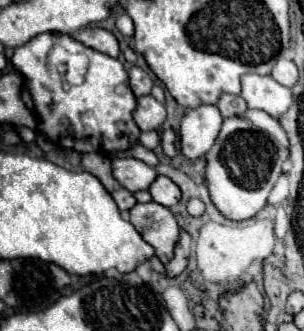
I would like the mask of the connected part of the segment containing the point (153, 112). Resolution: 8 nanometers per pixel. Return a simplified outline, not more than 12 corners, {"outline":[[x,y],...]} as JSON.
{"outline":[[140,96],[134,120],[142,132],[158,130],[166,108],[154,96]]}

